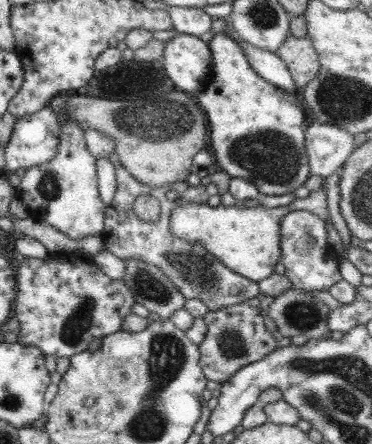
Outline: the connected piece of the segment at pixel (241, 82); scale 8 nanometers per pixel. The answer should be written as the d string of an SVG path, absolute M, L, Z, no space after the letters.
M219 32L207 43L212 54L210 79L206 87L195 94L195 100L201 105L209 122L209 140L215 168L232 177L248 180L263 196L281 196L297 190L311 175L304 135L308 124L303 100L293 96L294 92L289 94L261 78L249 64L240 44L228 34Z

